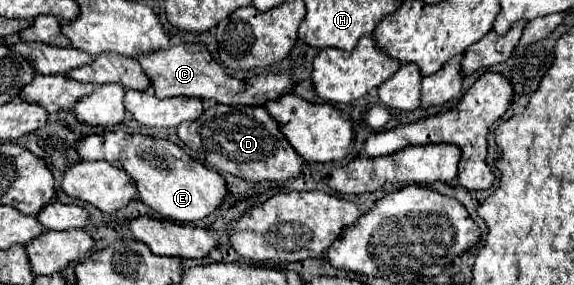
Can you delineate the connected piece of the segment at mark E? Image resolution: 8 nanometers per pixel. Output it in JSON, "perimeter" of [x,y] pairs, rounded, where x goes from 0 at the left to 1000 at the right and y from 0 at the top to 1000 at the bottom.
{"perimeter":[[[186,460],[172,474],[155,474],[138,495],[134,516],[141,558],[152,565],[190,565],[204,586],[214,586],[228,628],[239,642],[242,698],[280,747],[291,768],[333,782],[357,768],[378,740],[392,691],[399,684],[395,635],[375,600],[354,579],[350,565],[329,551],[315,516],[294,488],[270,488],[256,474],[225,474],[214,460]]]}

